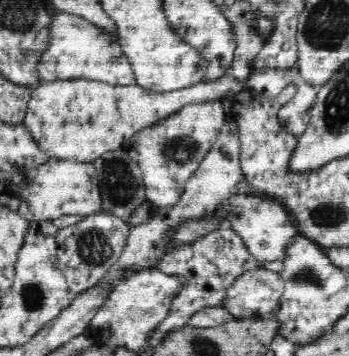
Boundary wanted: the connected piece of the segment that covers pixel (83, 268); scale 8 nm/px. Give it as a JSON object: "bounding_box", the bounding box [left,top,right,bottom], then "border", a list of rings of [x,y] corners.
{"bounding_box":[57,211,130,300],"border":[[[103,211],[88,215],[74,225],[57,229],[57,265],[68,283],[71,300],[96,285],[118,262],[129,232],[130,226],[120,217]]]}

